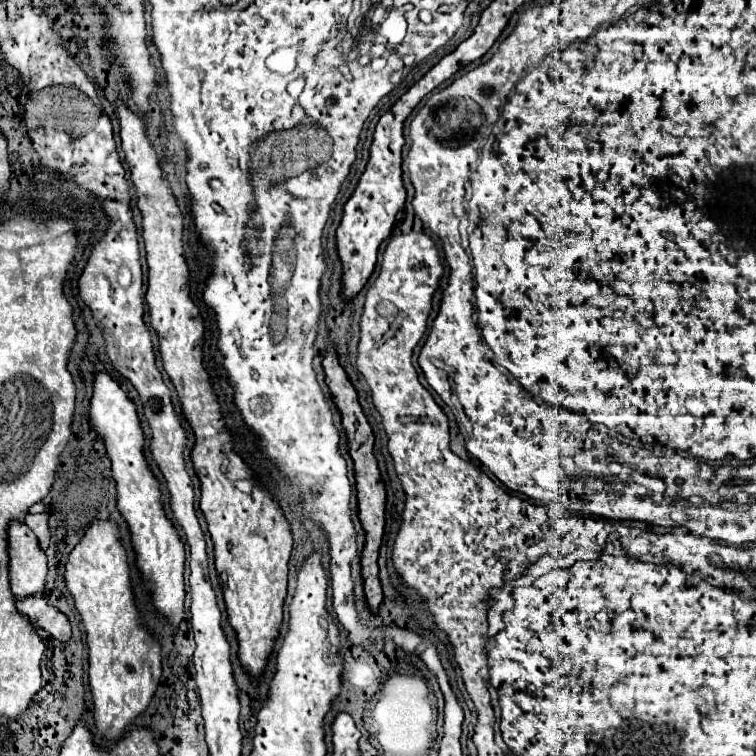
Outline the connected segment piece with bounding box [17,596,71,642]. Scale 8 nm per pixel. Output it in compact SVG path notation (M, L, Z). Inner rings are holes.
M27 596L27 600L17 600L17 610L27 616L33 626L43 628L55 640L67 642L71 638L71 626L65 614L47 604L43 596Z

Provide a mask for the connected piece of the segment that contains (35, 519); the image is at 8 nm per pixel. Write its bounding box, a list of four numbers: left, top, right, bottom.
[25,514,49,550]

